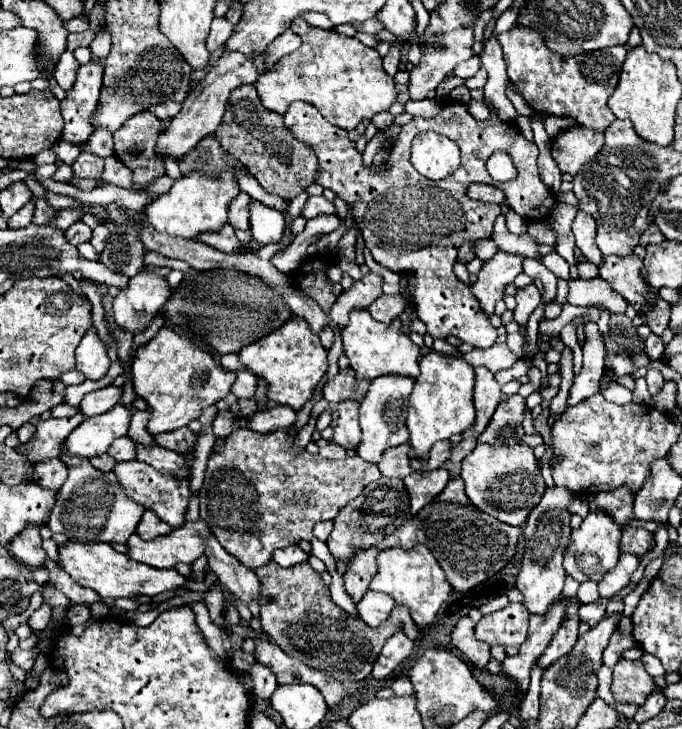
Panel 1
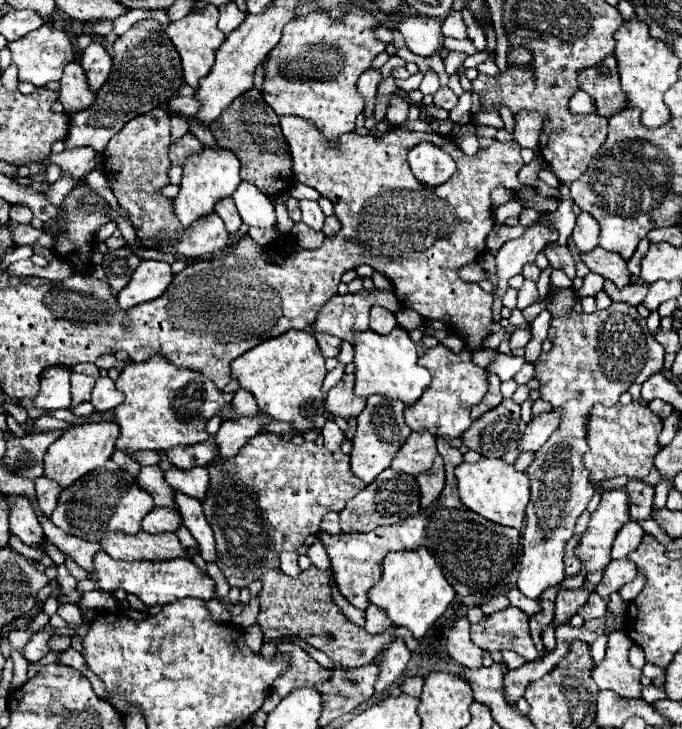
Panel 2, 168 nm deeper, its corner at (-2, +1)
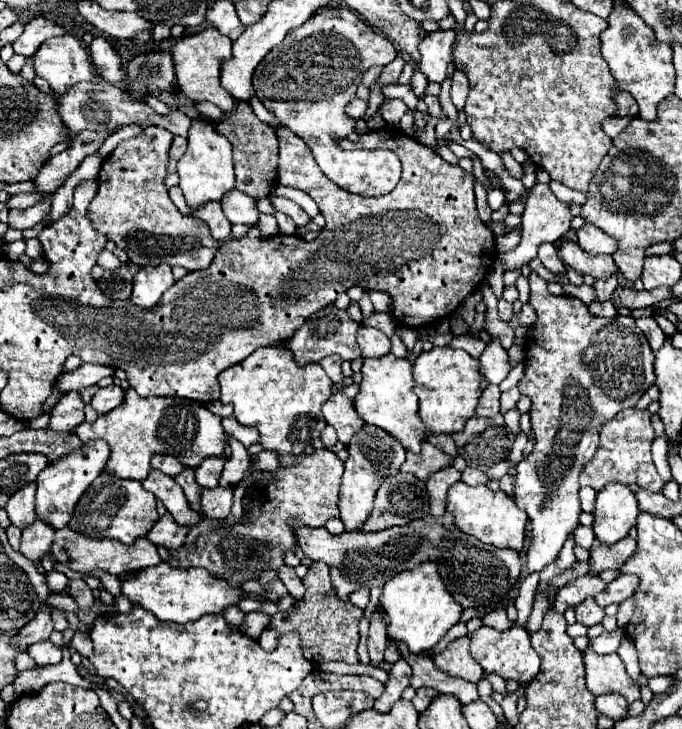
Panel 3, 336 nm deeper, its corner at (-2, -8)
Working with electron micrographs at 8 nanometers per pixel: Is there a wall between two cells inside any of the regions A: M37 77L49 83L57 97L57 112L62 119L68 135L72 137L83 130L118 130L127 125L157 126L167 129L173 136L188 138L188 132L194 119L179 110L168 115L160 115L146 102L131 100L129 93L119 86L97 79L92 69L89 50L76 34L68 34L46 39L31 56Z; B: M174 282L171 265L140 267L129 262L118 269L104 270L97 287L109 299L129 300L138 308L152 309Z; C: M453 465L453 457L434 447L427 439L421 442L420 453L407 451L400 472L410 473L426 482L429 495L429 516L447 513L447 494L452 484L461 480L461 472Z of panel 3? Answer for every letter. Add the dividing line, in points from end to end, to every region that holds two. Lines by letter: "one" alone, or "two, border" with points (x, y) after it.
A: two, border (96, 80), (72, 84), (57, 97)
B: two, border (141, 268), (133, 275), (129, 299)
C: two, border (451, 466), (448, 465), (436, 472), (432, 472), (427, 477), (426, 482)

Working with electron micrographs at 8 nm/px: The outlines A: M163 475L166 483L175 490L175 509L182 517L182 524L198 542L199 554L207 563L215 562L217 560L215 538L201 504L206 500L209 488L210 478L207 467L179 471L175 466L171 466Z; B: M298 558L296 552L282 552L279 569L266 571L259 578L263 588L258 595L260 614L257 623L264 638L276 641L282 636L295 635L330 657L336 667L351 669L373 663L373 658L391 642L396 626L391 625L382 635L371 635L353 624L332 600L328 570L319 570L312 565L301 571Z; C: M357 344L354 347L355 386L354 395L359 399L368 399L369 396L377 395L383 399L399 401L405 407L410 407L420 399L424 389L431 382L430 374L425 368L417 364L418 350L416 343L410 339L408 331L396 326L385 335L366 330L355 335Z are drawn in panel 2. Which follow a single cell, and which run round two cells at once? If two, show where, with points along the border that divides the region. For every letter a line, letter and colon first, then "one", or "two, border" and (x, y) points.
A: two, border (175, 491), (182, 491), (200, 502)
B: two, border (278, 569), (281, 569), (291, 577), (296, 577), (301, 571)
C: one

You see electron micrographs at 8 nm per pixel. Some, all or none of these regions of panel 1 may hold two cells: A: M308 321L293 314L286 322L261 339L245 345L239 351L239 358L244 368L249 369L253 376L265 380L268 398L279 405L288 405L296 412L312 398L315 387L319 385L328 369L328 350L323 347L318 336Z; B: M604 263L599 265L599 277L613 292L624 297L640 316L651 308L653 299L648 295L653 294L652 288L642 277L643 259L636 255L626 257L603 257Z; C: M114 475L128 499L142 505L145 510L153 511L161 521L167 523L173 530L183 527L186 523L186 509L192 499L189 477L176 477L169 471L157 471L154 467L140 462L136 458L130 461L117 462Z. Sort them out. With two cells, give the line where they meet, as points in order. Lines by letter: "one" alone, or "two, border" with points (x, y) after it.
A: one
B: one
C: one

